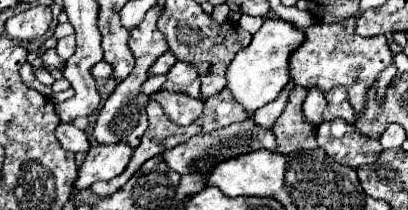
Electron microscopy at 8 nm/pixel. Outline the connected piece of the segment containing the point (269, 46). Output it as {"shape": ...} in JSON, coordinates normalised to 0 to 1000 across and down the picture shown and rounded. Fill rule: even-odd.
{"shape":[[[654,86],[645,124],[620,171],[615,210],[591,238],[571,295],[556,324],[556,429],[576,467],[581,495],[596,505],[596,524],[620,552],[625,524],[640,505],[669,486],[689,429],[708,400],[708,257],[743,200],[748,162],[728,133],[718,133],[703,105],[689,105],[684,86]]]}

